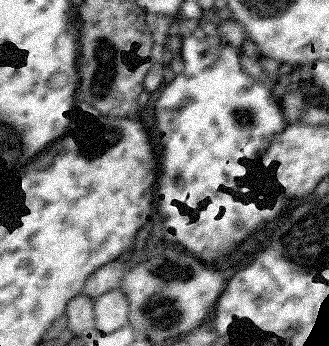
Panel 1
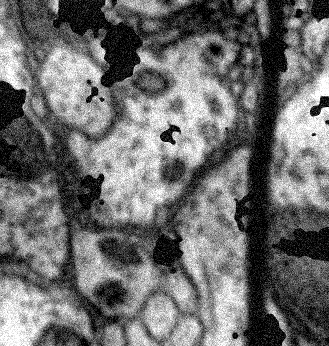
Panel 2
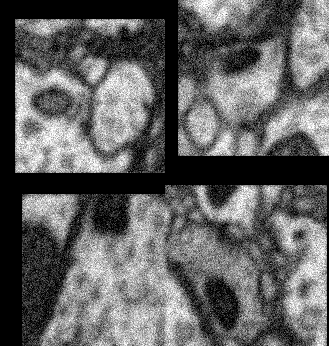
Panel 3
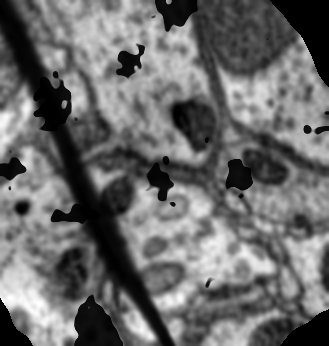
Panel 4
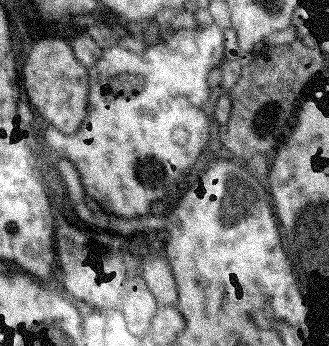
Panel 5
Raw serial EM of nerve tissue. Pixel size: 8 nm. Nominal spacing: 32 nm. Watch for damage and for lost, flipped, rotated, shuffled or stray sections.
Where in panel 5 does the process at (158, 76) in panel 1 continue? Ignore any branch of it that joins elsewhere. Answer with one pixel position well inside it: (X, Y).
(223, 110)

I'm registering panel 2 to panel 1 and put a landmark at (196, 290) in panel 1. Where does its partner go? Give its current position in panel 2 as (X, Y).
(92, 256)

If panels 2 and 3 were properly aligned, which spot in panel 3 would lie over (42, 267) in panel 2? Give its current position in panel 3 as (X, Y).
(313, 78)

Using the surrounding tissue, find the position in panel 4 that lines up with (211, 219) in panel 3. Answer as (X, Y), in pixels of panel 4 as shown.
(325, 228)

